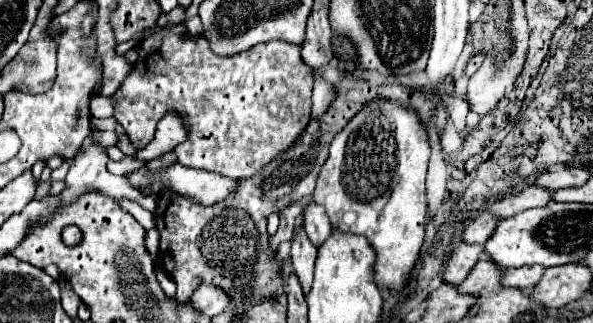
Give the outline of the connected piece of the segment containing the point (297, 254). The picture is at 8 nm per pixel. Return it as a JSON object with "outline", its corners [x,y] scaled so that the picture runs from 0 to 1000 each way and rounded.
{"outline":[[[513,712],[492,737],[489,805],[492,805],[496,848],[503,854],[513,910],[519,910],[523,904],[523,885],[526,885],[526,848],[530,848],[533,786],[536,786],[536,774],[523,755],[519,731],[513,724]]]}

